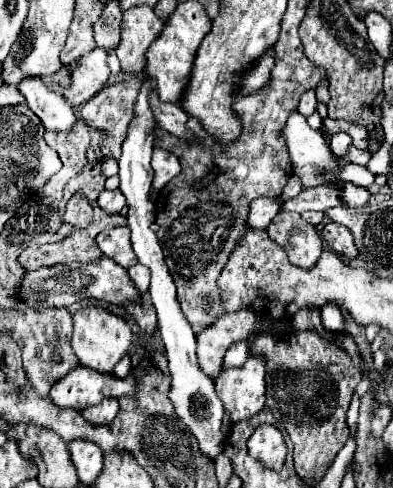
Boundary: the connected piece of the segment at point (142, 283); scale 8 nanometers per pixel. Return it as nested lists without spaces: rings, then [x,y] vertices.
[[[133,265],[133,267],[127,269],[127,273],[129,273],[135,289],[137,289],[141,295],[147,293],[147,289],[149,289],[149,277],[151,277],[151,273],[147,273],[147,267],[145,267],[145,265]]]

